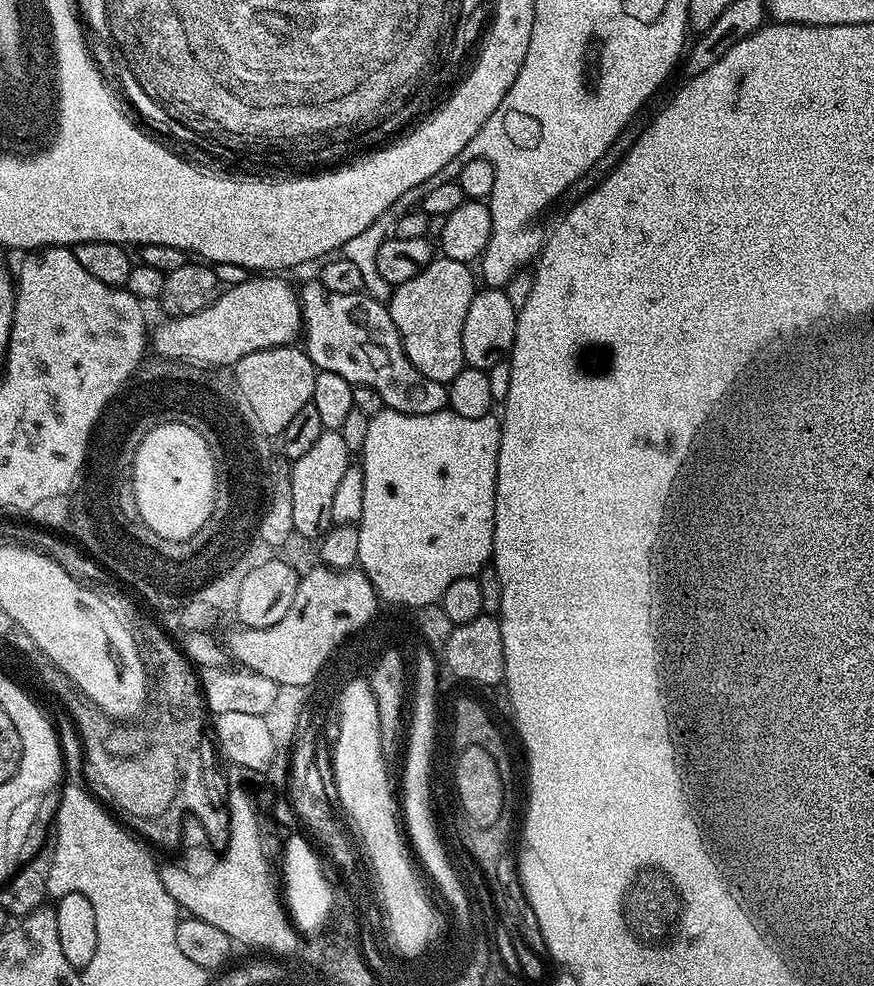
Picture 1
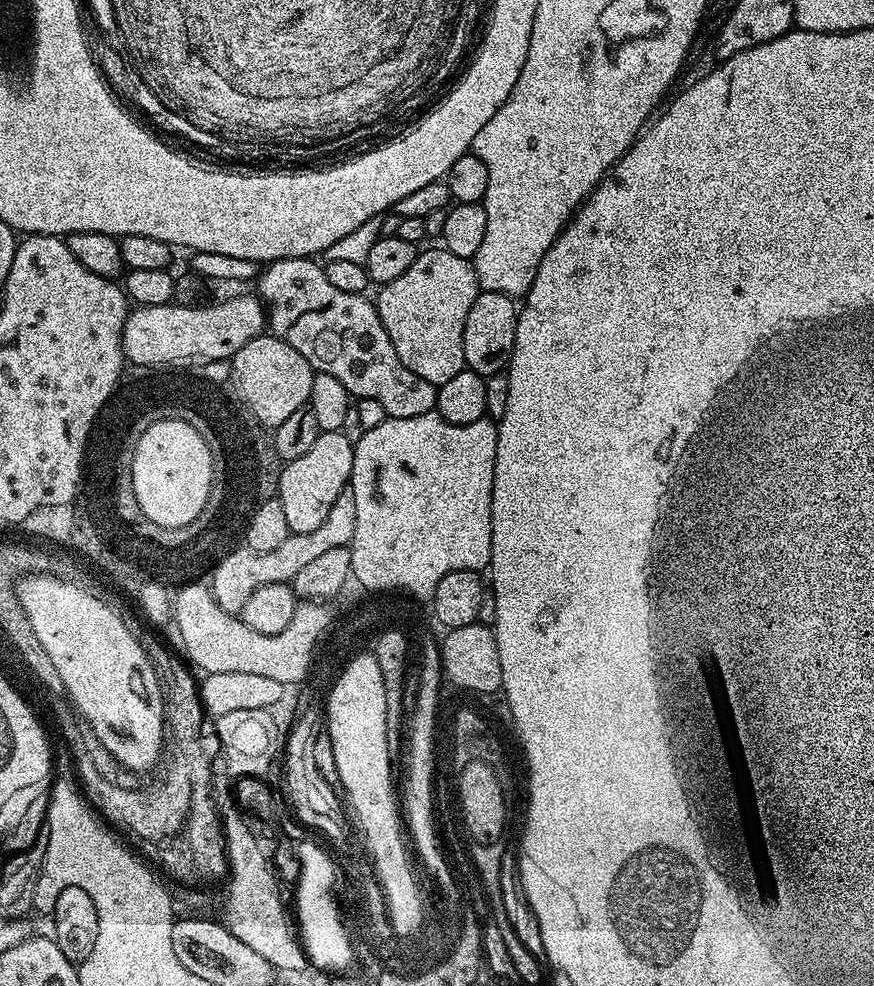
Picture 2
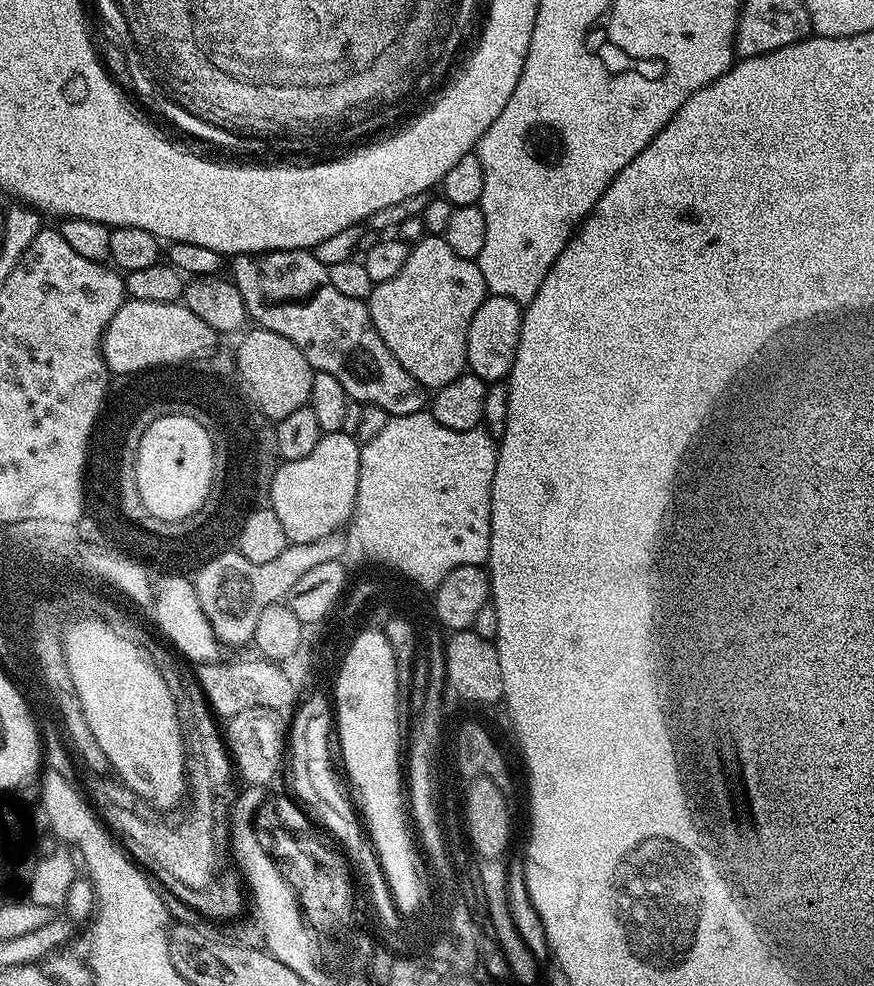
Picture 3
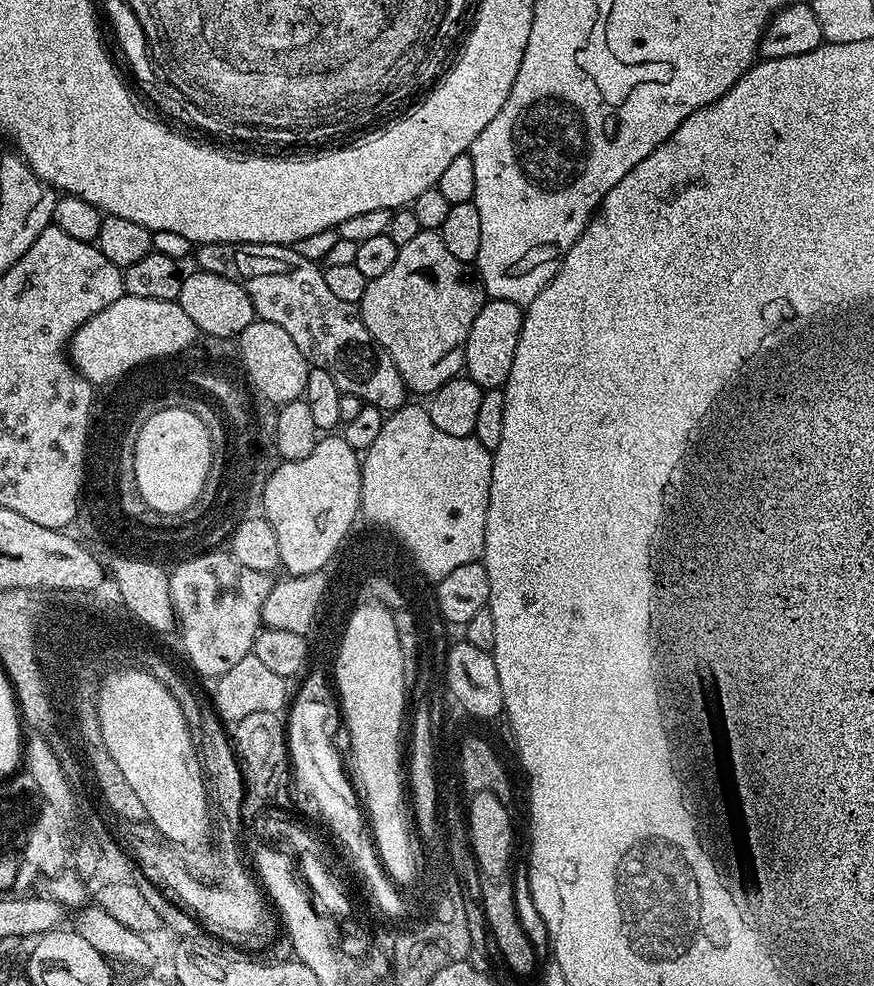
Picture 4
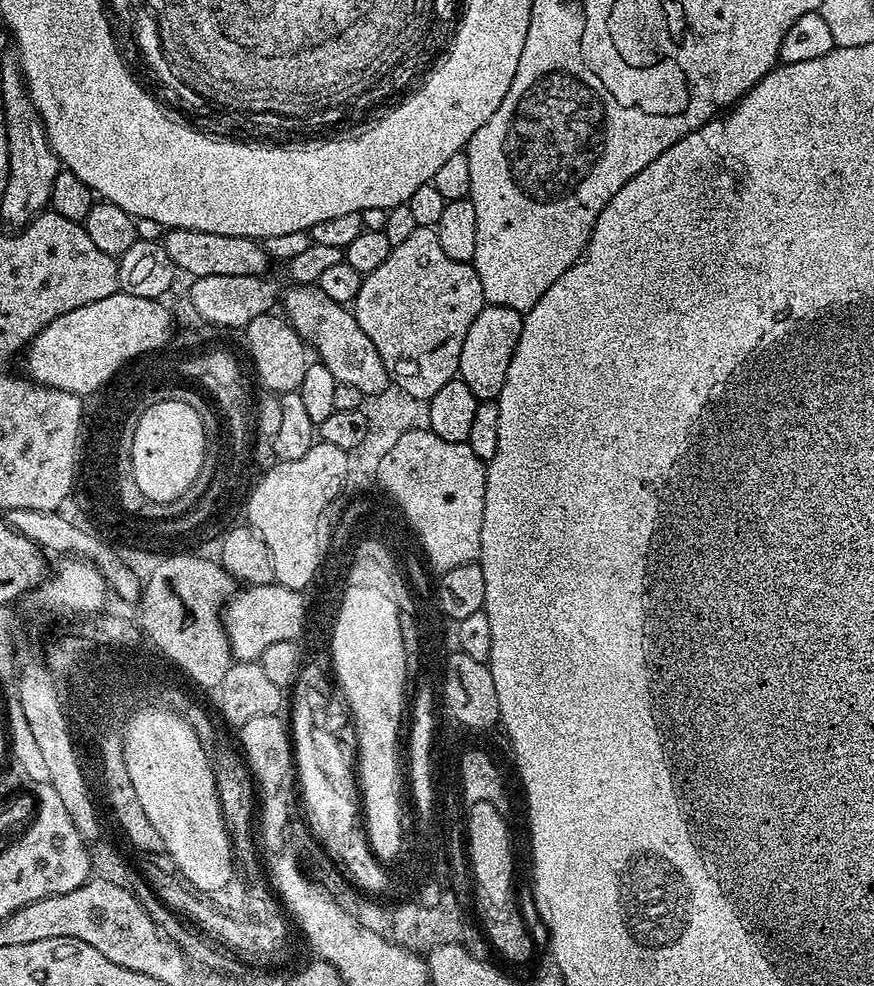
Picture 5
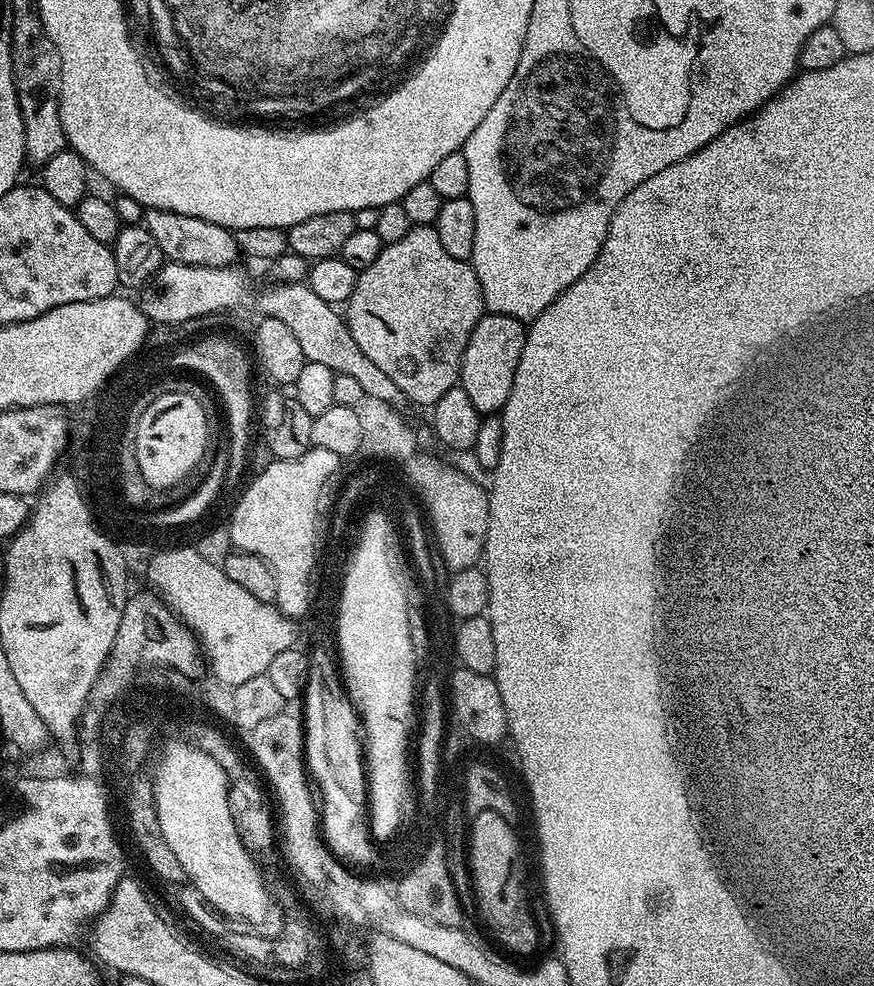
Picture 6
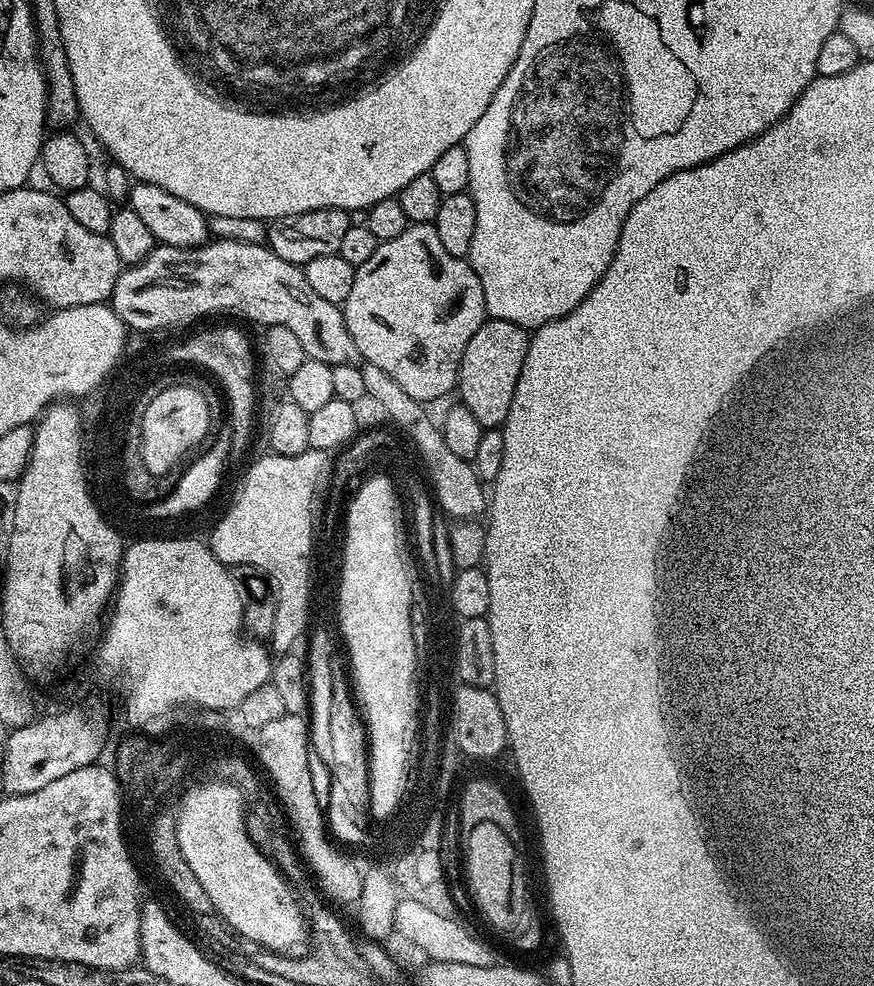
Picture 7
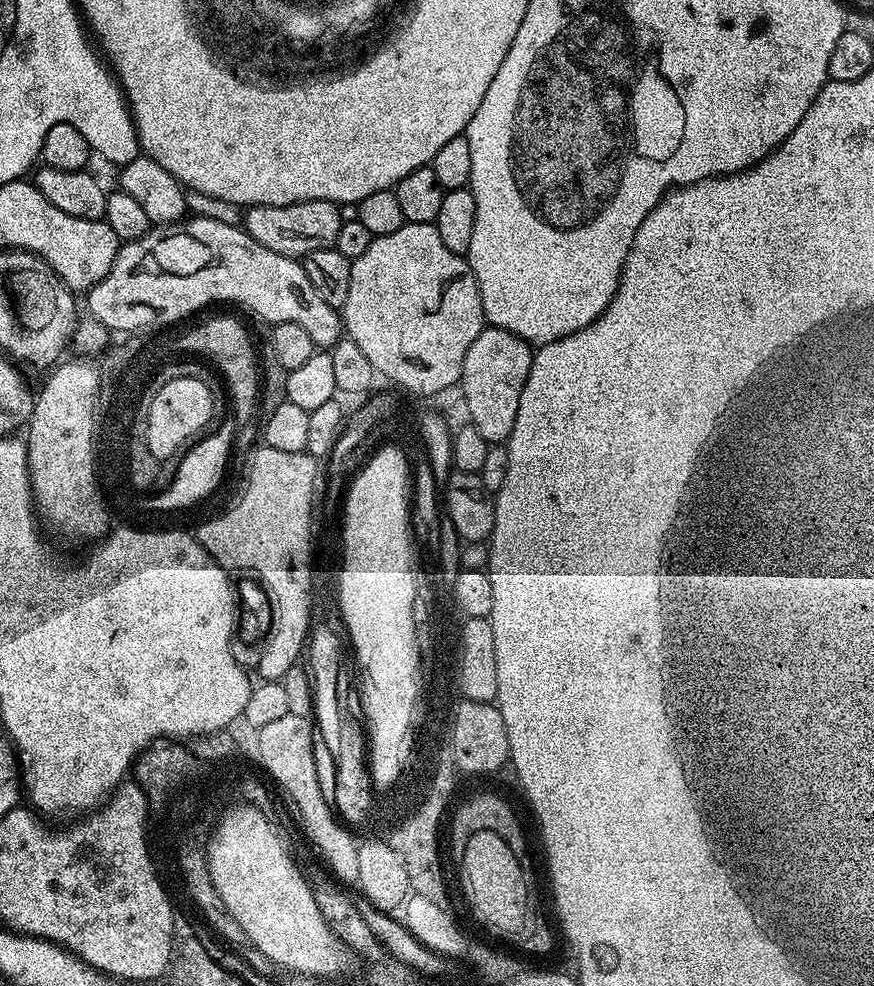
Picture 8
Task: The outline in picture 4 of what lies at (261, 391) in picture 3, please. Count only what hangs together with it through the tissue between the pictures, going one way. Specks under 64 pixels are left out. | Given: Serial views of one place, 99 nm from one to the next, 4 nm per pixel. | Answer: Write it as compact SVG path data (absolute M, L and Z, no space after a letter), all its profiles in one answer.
M254 319L238 335L240 342L240 364L248 375L249 385L266 392L271 401L277 406L299 400L303 397L308 369L308 359L298 350L296 343L282 330L282 326L274 326L274 322Z

